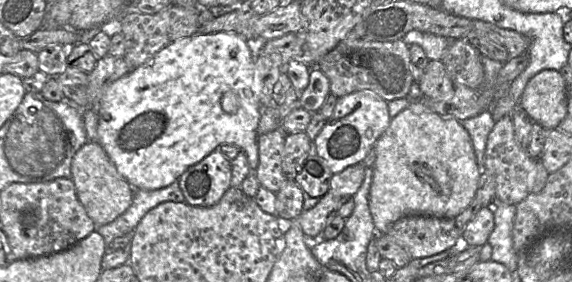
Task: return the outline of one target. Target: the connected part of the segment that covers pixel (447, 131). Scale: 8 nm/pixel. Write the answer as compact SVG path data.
M412 101L391 119L375 150L369 208L379 234L408 215L454 219L475 198L481 171L471 137L454 117L443 117Z

